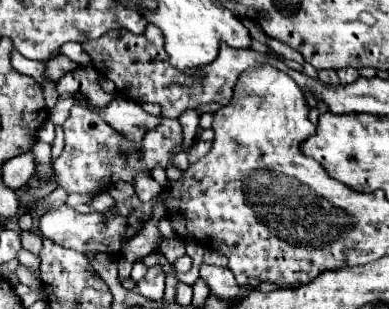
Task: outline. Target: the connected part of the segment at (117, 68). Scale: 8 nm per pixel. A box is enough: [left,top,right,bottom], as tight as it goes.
[83,26,263,118]

